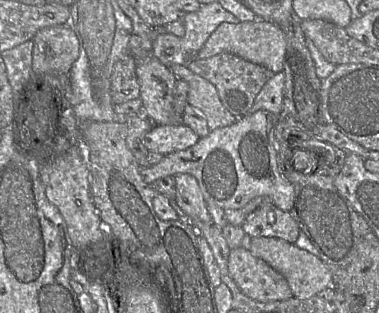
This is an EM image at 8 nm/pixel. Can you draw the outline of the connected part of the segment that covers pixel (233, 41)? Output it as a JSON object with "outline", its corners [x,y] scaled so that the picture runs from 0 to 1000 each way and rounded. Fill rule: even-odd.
{"outline":[[[683,58],[628,73],[588,70],[554,112],[517,185],[541,188],[588,166],[612,169],[665,201],[691,208],[728,236],[749,220],[752,109],[736,80]]]}

